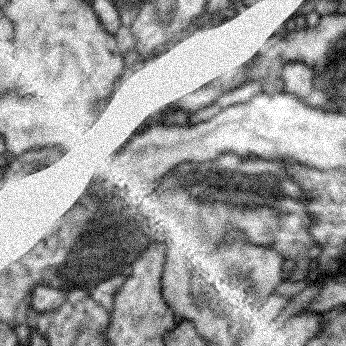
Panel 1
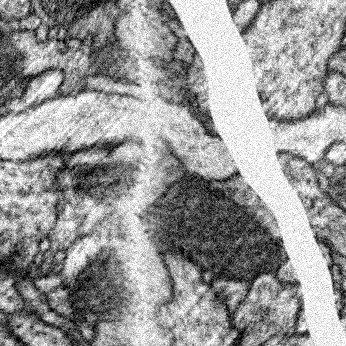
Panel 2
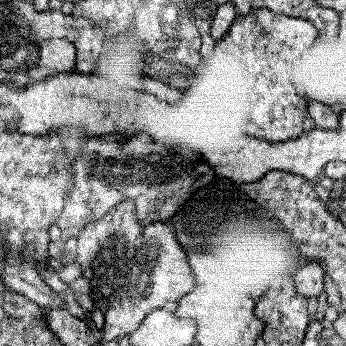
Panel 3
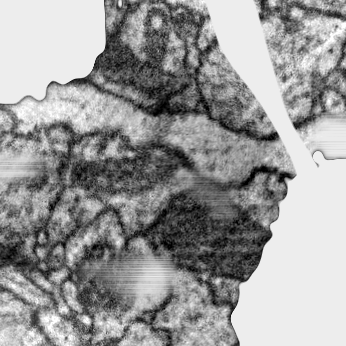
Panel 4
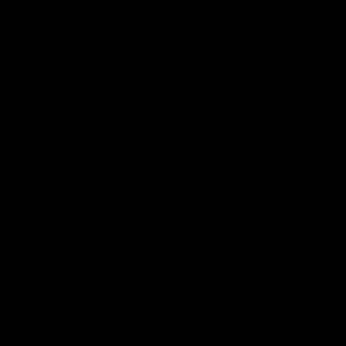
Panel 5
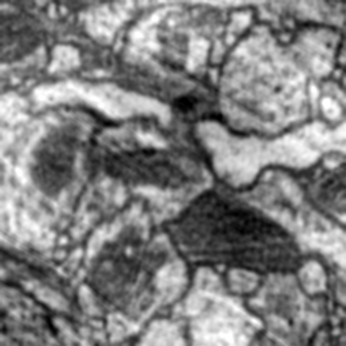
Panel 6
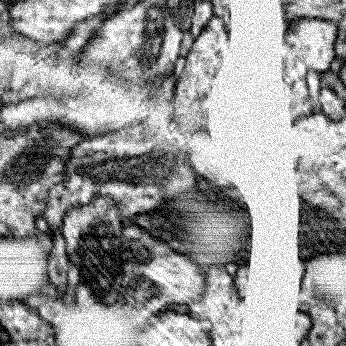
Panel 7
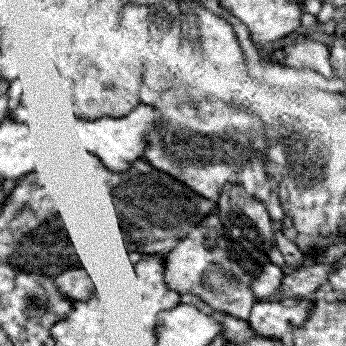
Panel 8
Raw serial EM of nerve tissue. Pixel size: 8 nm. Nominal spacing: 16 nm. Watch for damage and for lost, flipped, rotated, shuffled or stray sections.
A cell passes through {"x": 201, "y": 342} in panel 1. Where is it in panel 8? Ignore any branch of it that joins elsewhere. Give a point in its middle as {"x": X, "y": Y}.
{"x": 182, "y": 331}

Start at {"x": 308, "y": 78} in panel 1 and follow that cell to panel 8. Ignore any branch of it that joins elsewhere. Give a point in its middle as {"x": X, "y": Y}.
{"x": 308, "y": 55}

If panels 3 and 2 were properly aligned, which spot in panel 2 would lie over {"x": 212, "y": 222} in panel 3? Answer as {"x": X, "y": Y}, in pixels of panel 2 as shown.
{"x": 190, "y": 223}

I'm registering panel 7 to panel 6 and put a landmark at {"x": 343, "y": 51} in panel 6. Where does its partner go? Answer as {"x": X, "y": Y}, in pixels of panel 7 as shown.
{"x": 340, "y": 43}

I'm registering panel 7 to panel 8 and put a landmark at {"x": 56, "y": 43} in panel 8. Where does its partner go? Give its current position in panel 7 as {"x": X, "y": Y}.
{"x": 305, "y": 48}

